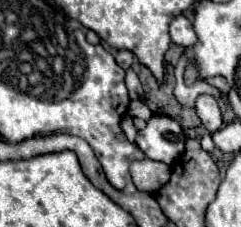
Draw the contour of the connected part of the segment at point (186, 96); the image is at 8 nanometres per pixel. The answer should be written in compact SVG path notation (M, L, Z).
M183 59L181 63L175 67L175 77L177 77L177 85L175 85L175 97L183 107L195 107L195 99L201 93L209 93L213 97L223 97L221 91L203 91L203 81L195 83L195 85L185 85L183 83Z

